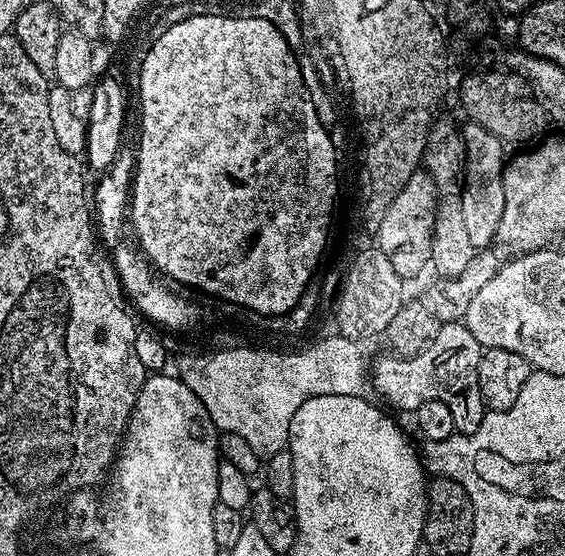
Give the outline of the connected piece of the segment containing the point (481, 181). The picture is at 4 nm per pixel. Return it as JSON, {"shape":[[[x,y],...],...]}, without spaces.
{"shape":[[[467,122],[465,126],[461,128],[461,137],[464,139],[464,176],[460,190],[462,215],[474,247],[477,251],[484,251],[491,246],[488,244],[496,241],[498,223],[502,223],[502,211],[506,207],[506,191],[502,191],[506,149],[496,136],[490,135],[480,125]]]}

